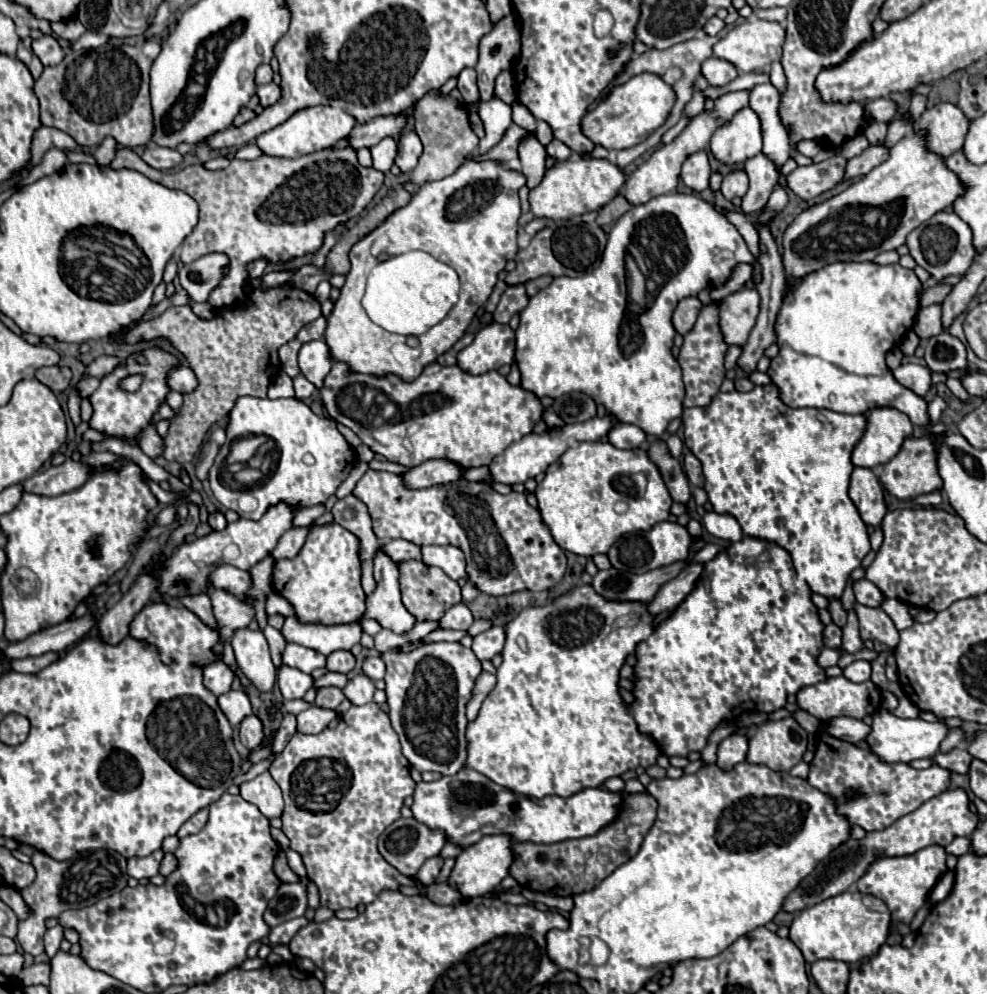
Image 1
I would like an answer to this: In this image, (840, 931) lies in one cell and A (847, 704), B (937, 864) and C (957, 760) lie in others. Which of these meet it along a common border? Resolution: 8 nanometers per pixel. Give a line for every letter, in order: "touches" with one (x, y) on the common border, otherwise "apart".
A: apart
B: touches (880, 899)
C: apart

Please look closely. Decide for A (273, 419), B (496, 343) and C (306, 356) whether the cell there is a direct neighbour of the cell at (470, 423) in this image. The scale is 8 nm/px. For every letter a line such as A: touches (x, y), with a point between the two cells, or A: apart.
A: touches (331, 418)
B: touches (474, 374)
C: touches (325, 377)

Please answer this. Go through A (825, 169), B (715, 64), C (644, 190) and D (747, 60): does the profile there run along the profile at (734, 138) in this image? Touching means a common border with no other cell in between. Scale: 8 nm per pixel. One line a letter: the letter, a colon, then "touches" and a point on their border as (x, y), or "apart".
A: apart
B: apart
C: touches (725, 122)
D: apart

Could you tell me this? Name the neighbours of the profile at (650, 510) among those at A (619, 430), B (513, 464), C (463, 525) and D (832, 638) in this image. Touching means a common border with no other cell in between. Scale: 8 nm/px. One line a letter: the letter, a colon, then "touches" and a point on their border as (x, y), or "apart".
A: touches (625, 448)
B: touches (567, 449)
C: touches (549, 531)
D: apart

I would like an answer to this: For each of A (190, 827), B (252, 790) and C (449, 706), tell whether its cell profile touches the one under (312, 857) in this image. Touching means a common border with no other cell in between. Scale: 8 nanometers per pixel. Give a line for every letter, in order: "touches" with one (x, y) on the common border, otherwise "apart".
A: apart
B: touches (280, 791)
C: touches (399, 740)

